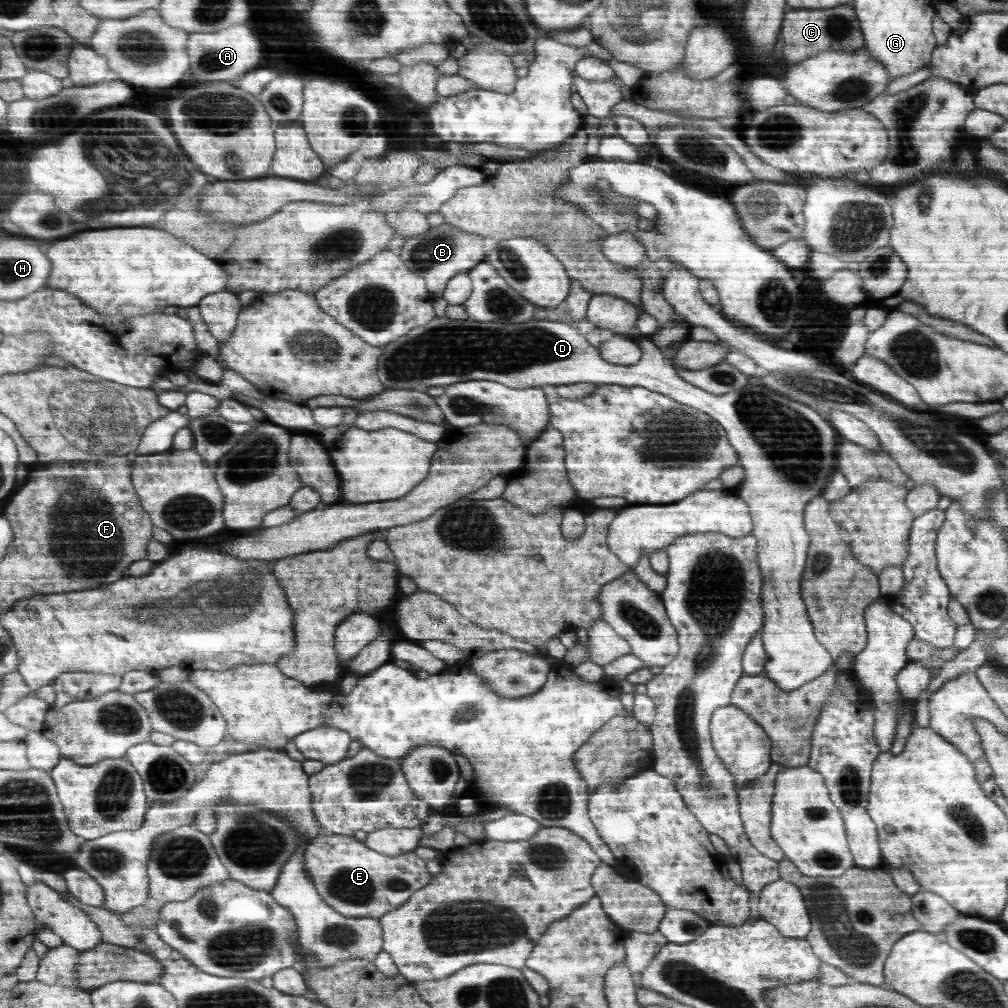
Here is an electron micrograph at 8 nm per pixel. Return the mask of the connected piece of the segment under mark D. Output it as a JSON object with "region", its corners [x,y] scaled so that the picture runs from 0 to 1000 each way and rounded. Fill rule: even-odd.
{"region":[[[440,314],[431,315],[429,319],[426,319],[424,322],[415,324],[414,326],[407,327],[407,330],[403,331],[402,334],[398,334],[392,339],[389,339],[387,342],[379,343],[379,359],[374,363],[374,370],[377,372],[378,379],[381,381],[383,386],[403,386],[403,387],[415,387],[422,388],[423,386],[430,385],[430,383],[443,384],[444,382],[452,381],[453,379],[462,379],[465,377],[485,377],[486,379],[495,379],[499,382],[510,384],[511,386],[520,386],[530,383],[552,383],[554,381],[571,381],[573,379],[584,379],[592,382],[617,382],[617,383],[638,383],[642,384],[645,387],[653,388],[655,391],[664,392],[664,395],[671,396],[672,399],[679,400],[680,403],[688,404],[689,407],[694,407],[699,411],[704,412],[707,416],[711,416],[716,423],[720,423],[720,431],[724,438],[728,442],[728,446],[732,446],[732,450],[736,450],[736,456],[732,458],[732,461],[738,464],[738,476],[734,478],[732,486],[730,488],[734,494],[738,495],[740,499],[743,500],[743,506],[746,510],[746,519],[747,526],[746,530],[751,533],[751,549],[752,554],[756,554],[756,570],[759,573],[759,579],[757,583],[757,594],[759,595],[759,613],[760,613],[760,625],[756,625],[756,639],[758,639],[758,647],[760,647],[760,658],[758,658],[758,667],[762,673],[766,673],[768,677],[772,679],[772,682],[775,682],[776,685],[780,687],[786,687],[795,681],[798,681],[800,678],[807,676],[810,672],[814,672],[818,667],[828,666],[826,661],[826,651],[819,645],[818,641],[815,641],[814,637],[812,637],[812,634],[808,629],[808,622],[806,622],[806,616],[800,608],[800,600],[798,591],[795,589],[796,585],[796,568],[799,567],[801,549],[804,543],[804,535],[802,529],[798,522],[798,504],[803,500],[806,494],[813,493],[815,488],[819,486],[819,480],[827,468],[827,462],[829,462],[829,442],[831,442],[831,435],[833,432],[828,433],[826,424],[819,419],[820,415],[815,412],[815,410],[808,405],[802,405],[798,401],[792,401],[792,399],[786,399],[766,387],[760,387],[752,381],[740,382],[740,385],[736,387],[730,387],[730,389],[724,389],[724,391],[716,391],[716,393],[704,391],[703,388],[696,387],[695,384],[688,383],[688,380],[681,379],[671,367],[671,365],[664,359],[663,356],[658,352],[659,349],[651,343],[643,334],[640,333],[639,336],[634,336],[630,341],[635,344],[637,349],[636,356],[628,362],[613,362],[607,359],[601,359],[600,355],[596,351],[594,345],[587,344],[582,339],[580,335],[580,329],[578,323],[573,322],[564,322],[563,320],[546,318],[546,317],[535,317],[528,315],[525,318],[518,319],[516,321],[488,321],[488,319],[472,319],[469,317],[462,316],[448,316]]]}

